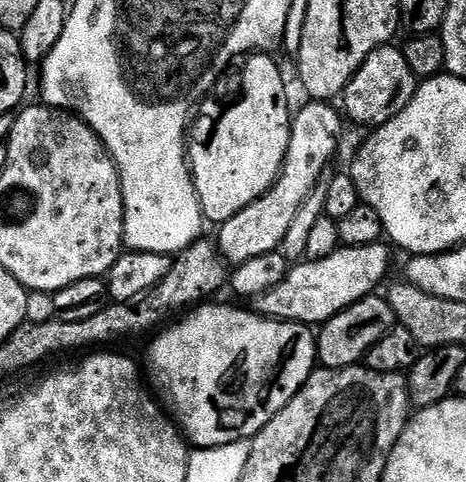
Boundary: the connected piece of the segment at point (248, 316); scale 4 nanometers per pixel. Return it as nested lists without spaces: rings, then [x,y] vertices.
[[[218,302],[203,303],[174,322],[179,324],[163,327],[146,348],[146,364],[144,360],[144,376],[153,395],[195,449],[253,438],[306,385],[318,358],[316,336],[307,325],[272,320],[254,310],[245,312],[214,303]]]

